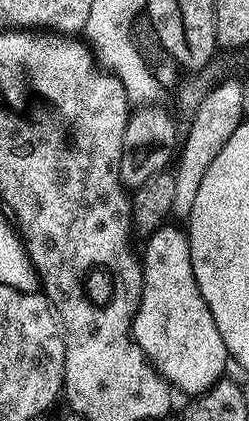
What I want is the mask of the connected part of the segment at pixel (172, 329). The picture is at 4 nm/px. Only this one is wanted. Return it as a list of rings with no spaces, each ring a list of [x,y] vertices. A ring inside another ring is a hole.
[[[166,225],[148,236],[144,243],[145,255],[140,256],[143,289],[137,315],[133,318],[133,339],[170,388],[178,392],[186,391],[192,397],[200,397],[222,379],[226,374],[225,366],[230,366],[231,360],[227,345],[223,345],[223,337],[219,337],[215,317],[211,317],[211,309],[207,309],[207,301],[203,301],[203,293],[199,293],[199,285],[195,281],[191,265],[189,236],[182,228],[180,231],[177,227]]]

